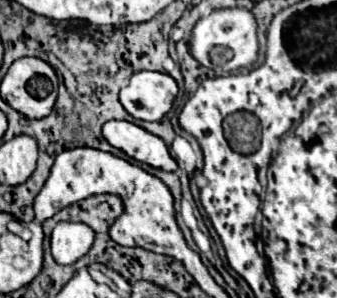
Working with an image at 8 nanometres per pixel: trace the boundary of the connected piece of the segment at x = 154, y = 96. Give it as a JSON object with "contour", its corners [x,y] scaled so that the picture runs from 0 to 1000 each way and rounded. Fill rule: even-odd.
{"contour":[[[418,235],[389,255],[371,295],[359,295],[353,329],[395,396],[460,409],[507,369],[525,309],[525,275],[501,248]]]}

